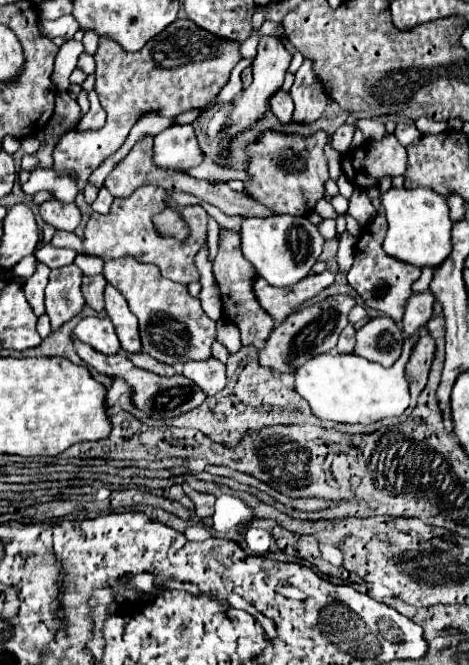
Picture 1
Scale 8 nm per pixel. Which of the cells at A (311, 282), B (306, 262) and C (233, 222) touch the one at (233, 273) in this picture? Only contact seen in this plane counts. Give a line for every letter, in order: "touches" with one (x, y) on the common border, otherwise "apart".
A: touches (260, 304)
B: touches (244, 255)
C: touches (229, 228)

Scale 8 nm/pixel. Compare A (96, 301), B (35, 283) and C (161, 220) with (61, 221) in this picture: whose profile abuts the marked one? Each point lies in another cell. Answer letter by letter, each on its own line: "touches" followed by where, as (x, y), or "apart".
A: apart
B: apart
C: apart

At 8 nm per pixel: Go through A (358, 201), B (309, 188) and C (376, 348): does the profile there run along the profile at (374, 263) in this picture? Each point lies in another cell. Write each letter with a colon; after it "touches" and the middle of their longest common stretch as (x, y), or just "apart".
A: touches (371, 220)
B: apart
C: touches (389, 316)

